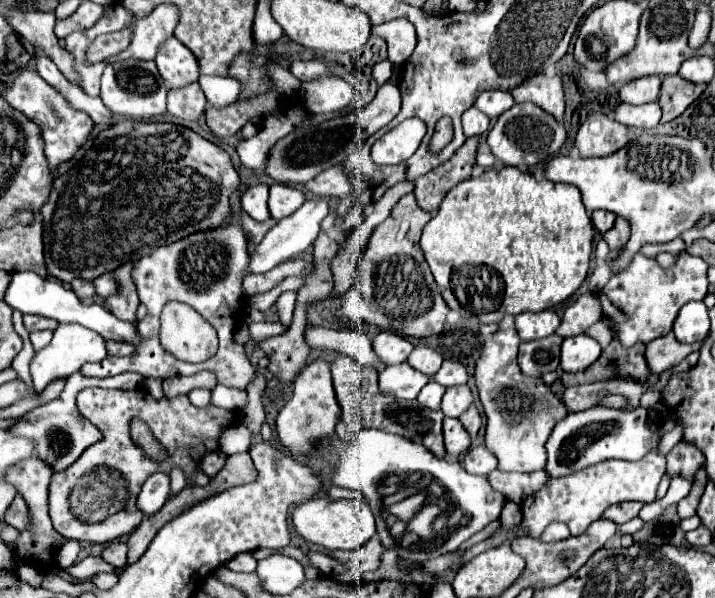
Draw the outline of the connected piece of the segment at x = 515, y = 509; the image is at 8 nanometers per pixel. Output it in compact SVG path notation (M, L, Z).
M506 500L505 506L503 507L501 513L501 529L510 529L515 525L519 524L522 519L522 510L521 506Z

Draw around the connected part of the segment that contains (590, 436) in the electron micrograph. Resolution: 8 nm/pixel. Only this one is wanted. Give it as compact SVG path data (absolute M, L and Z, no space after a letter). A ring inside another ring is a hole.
M597 406L583 412L567 414L563 420L555 424L551 436L545 442L545 450L547 450L545 472L557 478L611 458L641 460L641 456L656 446L658 440L675 425L674 419L670 417L663 423L661 432L647 432L645 418L647 418L645 408L637 408L635 412L621 412L615 408Z

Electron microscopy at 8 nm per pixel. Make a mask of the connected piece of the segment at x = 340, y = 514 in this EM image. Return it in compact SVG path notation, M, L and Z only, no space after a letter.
M327 496L311 498L299 504L291 518L299 536L327 550L355 550L375 534L373 512L363 500L331 500Z

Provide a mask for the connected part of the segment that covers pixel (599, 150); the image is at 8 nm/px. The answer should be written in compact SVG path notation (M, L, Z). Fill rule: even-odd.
M591 114L579 128L575 146L583 158L609 156L629 142L631 134L619 122L607 118L605 114Z

